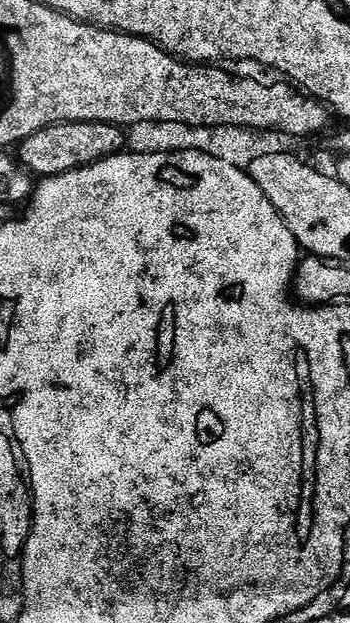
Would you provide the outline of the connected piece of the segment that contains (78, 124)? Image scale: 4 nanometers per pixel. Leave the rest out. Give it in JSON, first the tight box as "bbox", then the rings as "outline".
{"bbox":[16,121,127,178],"outline":[[[57,121],[54,125],[28,135],[16,149],[16,160],[35,178],[55,177],[92,163],[100,163],[127,148],[123,126],[99,121]]]}

